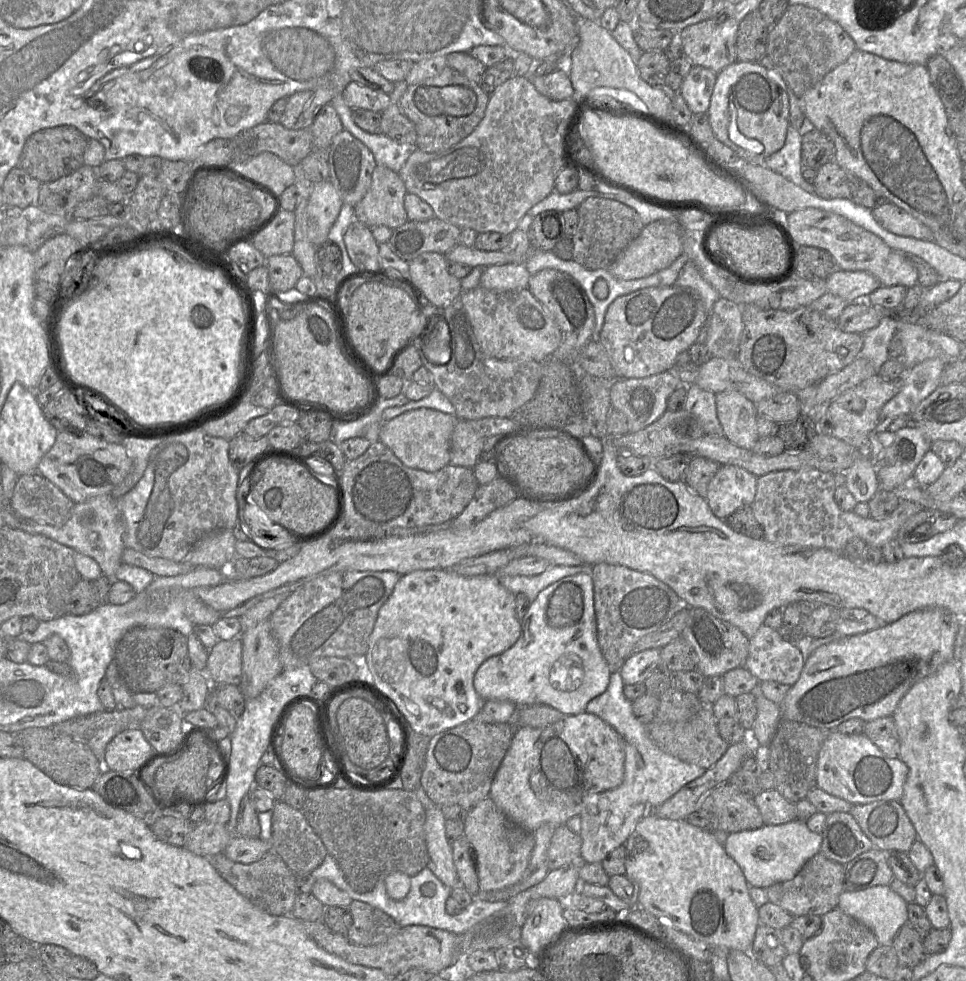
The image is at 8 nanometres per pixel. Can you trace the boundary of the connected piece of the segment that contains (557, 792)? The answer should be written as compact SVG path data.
M583 712L564 715L551 725L533 728L518 727L510 747L492 781L489 796L515 824L534 832L543 824L564 825L581 813L596 813L597 796L621 785L624 779L625 741L600 717Z

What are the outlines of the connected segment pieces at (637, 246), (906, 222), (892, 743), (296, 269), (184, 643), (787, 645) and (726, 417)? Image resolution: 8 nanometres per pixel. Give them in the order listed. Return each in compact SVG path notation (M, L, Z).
M672 215L644 226L639 236L608 267L608 272L622 280L640 279L668 268L681 254L682 227L676 215Z
M891 202L873 208L871 212L876 222L893 234L932 240L932 232L926 225Z
M892 716L865 723L863 733L889 758L899 758L900 742Z
M292 254L274 255L266 259L266 267L272 292L284 292L295 288L303 271Z
M136 626L117 641L113 662L132 693L156 692L167 684L183 685L191 669L187 636L167 627Z
M762 624L755 635L749 639L748 656L744 667L759 682L775 681L792 686L799 679L803 666L802 652L794 642L783 637L779 629L773 629Z
M737 391L720 392L715 399L724 436L738 447L752 451L759 440L755 404Z

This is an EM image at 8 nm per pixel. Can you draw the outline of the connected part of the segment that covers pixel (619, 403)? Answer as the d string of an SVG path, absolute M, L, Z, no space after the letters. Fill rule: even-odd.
M669 371L642 379L616 379L611 382L611 408L626 416L628 434L638 432L655 422L667 411L667 400L680 384L680 381Z

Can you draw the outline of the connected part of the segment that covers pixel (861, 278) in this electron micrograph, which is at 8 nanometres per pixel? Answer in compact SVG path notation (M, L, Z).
M836 269L826 278L826 290L847 303L867 300L870 293L881 286L877 278L865 271Z

